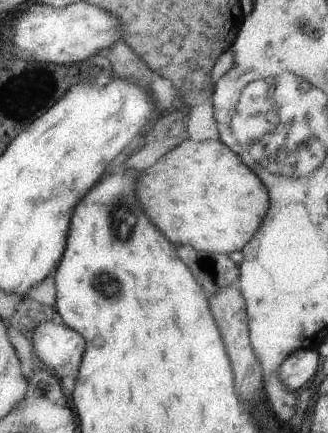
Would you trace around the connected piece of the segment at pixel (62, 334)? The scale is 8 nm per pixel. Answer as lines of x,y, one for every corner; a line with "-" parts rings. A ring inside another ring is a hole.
50,320
42,321
34,327
32,331
32,339
30,344
32,345
32,352
36,355
37,360
47,365
52,369
52,373
56,375
61,381
63,377
76,377
76,371
78,371
78,363
80,363
80,357
84,352
84,341
82,337
78,337
78,333
75,333
70,327
66,327
60,323
56,325

